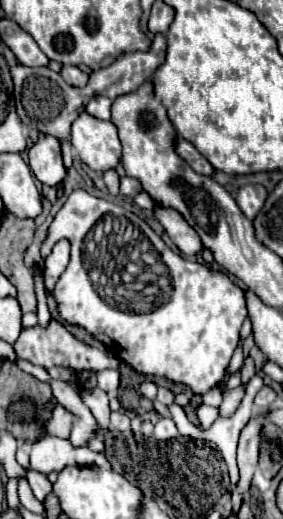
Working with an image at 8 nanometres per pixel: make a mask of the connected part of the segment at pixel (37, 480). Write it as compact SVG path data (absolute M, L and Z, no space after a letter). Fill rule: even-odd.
M31 467L27 469L29 485L31 485L31 489L33 489L33 493L35 493L35 497L37 497L39 501L43 501L43 499L45 499L45 493L49 493L49 491L53 489L53 483L57 480L57 477L58 472L50 473L47 477L47 473L35 471L35 469L31 469Z

